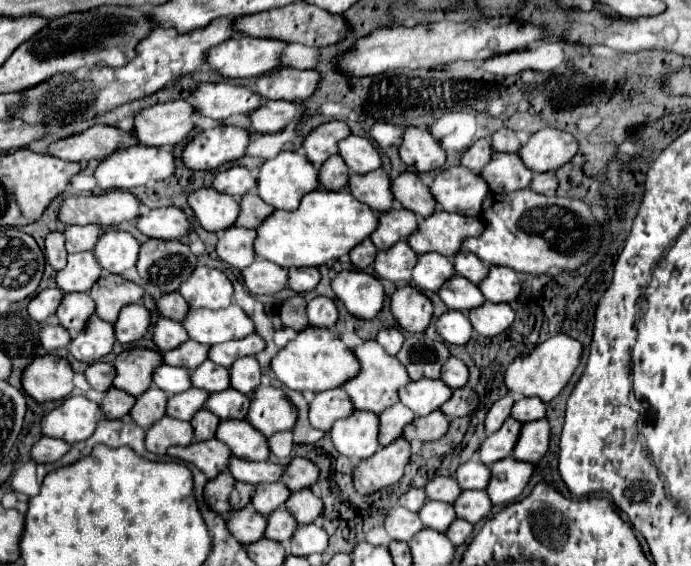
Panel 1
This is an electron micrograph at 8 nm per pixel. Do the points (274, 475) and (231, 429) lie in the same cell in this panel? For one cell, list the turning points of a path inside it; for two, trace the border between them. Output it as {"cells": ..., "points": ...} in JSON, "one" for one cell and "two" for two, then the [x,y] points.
{"cells":"two","points":[[233,455],[236,458],[240,458],[240,460],[249,460],[256,462],[272,460]]}

